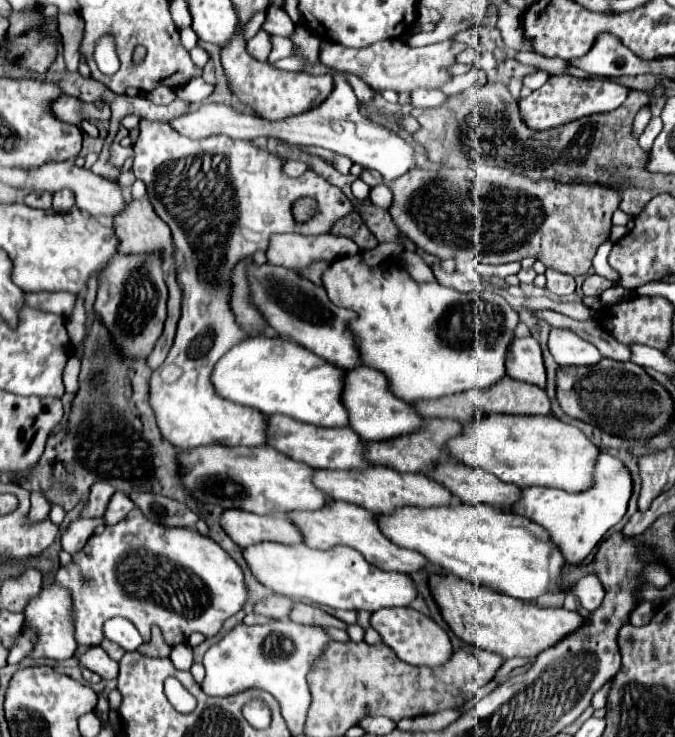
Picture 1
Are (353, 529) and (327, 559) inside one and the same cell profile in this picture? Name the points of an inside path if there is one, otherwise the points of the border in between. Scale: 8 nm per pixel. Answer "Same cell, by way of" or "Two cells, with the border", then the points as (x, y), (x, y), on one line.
Two cells, with the border (304, 543), (311, 548), (319, 550), (330, 550), (335, 546), (348, 546), (360, 552), (369, 564), (381, 570), (402, 572), (410, 575)

